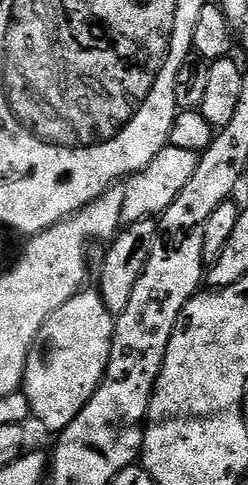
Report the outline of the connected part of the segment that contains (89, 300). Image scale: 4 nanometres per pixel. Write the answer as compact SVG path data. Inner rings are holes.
M81 290L61 310L53 310L53 314L41 326L35 345L27 353L27 365L23 371L21 391L29 398L32 417L40 420L52 434L58 434L85 410L89 398L99 389L107 363L111 357L111 343L115 333L115 317L105 306L103 296L98 290Z

